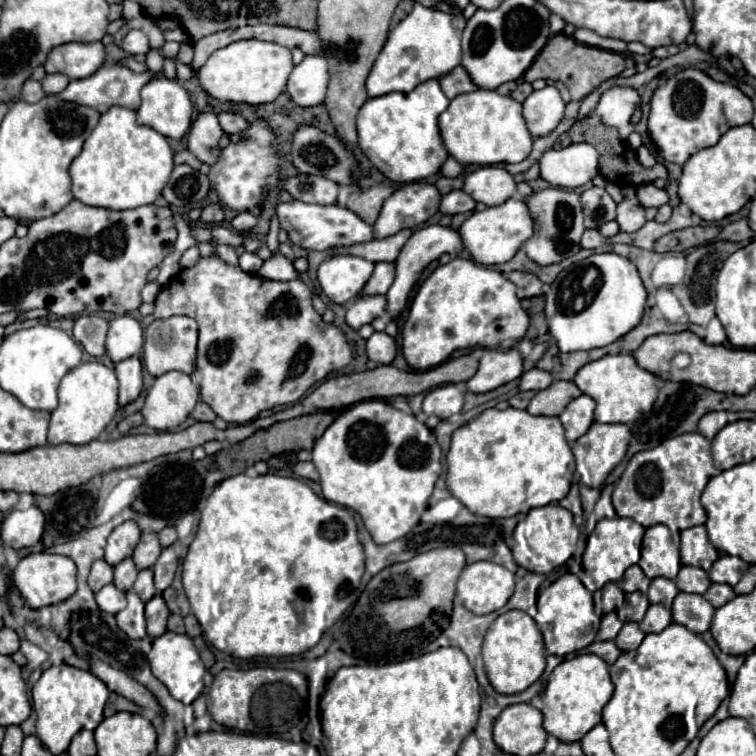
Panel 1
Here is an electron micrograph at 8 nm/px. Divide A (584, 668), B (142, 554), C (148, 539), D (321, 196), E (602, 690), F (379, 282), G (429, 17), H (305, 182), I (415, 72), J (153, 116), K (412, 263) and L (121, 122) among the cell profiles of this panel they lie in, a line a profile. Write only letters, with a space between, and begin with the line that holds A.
A E
B C
D H
F
G I
J
K
L

